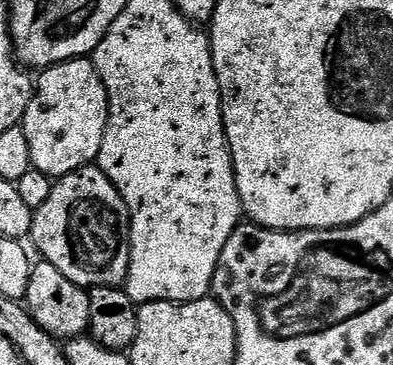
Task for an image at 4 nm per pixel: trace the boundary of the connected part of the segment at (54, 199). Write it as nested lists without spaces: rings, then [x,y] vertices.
[[[98,166],[79,168],[67,176],[58,177],[51,185],[45,206],[34,209],[35,217],[30,239],[35,240],[46,263],[57,266],[69,282],[88,290],[93,288],[118,288],[126,285],[127,271],[131,261],[131,215],[125,206],[125,198],[109,182]]]

